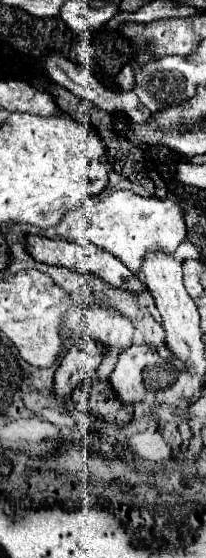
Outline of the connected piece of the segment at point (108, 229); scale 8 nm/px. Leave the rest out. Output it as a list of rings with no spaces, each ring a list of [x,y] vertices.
[[[114,190],[104,198],[90,198],[75,210],[80,212],[76,213],[79,214],[76,220],[72,221],[73,215],[71,221],[70,216],[64,215],[62,219],[68,230],[68,241],[83,246],[83,239],[88,239],[98,248],[112,252],[112,256],[116,256],[128,270],[136,272],[136,276],[140,274],[148,252],[174,252],[178,244],[186,238],[184,212],[174,200],[168,198],[142,198],[132,190]]]

